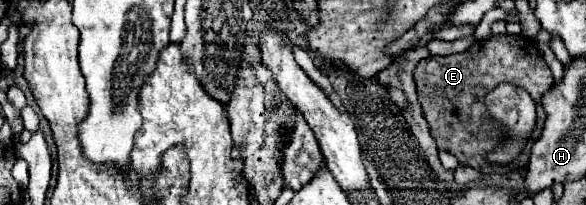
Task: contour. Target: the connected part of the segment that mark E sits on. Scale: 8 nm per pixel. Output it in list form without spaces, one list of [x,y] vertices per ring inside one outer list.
[[[491,36],[489,40],[475,42],[463,54],[451,56],[429,56],[421,60],[415,68],[415,84],[419,92],[419,102],[423,106],[425,118],[431,128],[431,136],[437,142],[439,150],[451,152],[459,164],[471,166],[485,174],[505,174],[529,164],[531,150],[523,150],[519,158],[506,165],[487,164],[487,152],[499,144],[499,128],[491,124],[491,116],[487,116],[487,108],[483,108],[483,100],[491,88],[509,82],[525,88],[537,104],[537,124],[531,134],[531,146],[541,136],[545,110],[541,106],[541,96],[553,86],[553,76],[543,60],[537,44],[527,40],[525,36]]]

